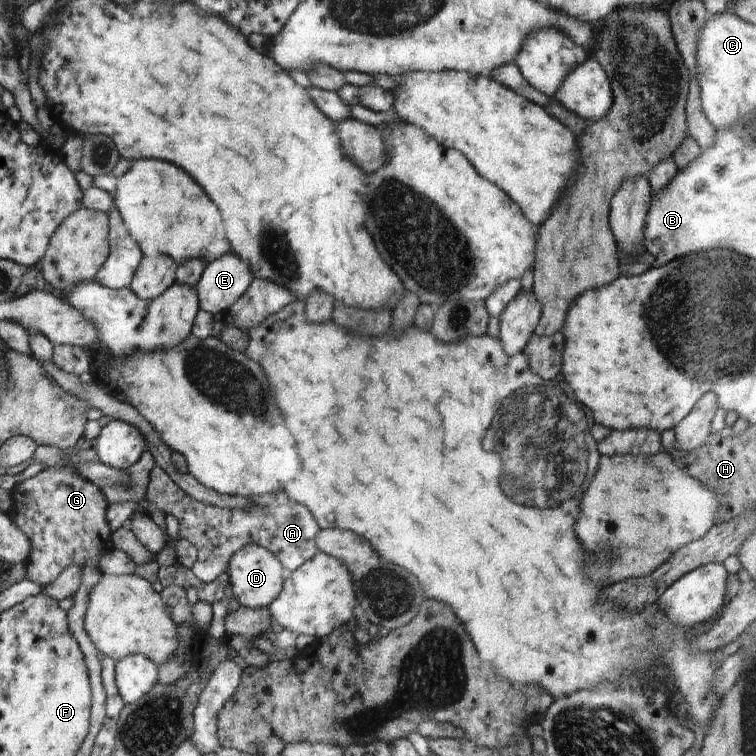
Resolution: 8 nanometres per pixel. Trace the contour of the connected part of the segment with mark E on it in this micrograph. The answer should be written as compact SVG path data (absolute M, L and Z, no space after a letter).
M228 251L212 262L206 264L206 268L195 284L197 297L199 298L200 309L209 312L215 318L220 318L250 286L253 281L251 268L234 252Z

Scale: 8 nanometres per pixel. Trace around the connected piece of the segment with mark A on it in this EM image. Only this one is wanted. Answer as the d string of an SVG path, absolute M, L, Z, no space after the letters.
M156 465L150 471L147 493L144 499L148 500L152 506L156 504L156 508L159 508L160 512L163 512L165 516L172 515L179 524L179 538L187 538L190 544L196 546L198 555L191 571L203 583L212 582L220 576L220 573L227 572L230 557L239 548L245 547L248 543L254 543L269 550L281 562L285 572L284 578L288 577L287 574L290 574L293 570L300 568L301 564L310 560L319 551L315 543L315 536L321 528L316 519L306 506L296 504L294 500L290 500L282 491L251 496L252 507L247 511L244 509L221 509L219 506L212 506L192 498L178 487L176 483L172 482L163 468Z

